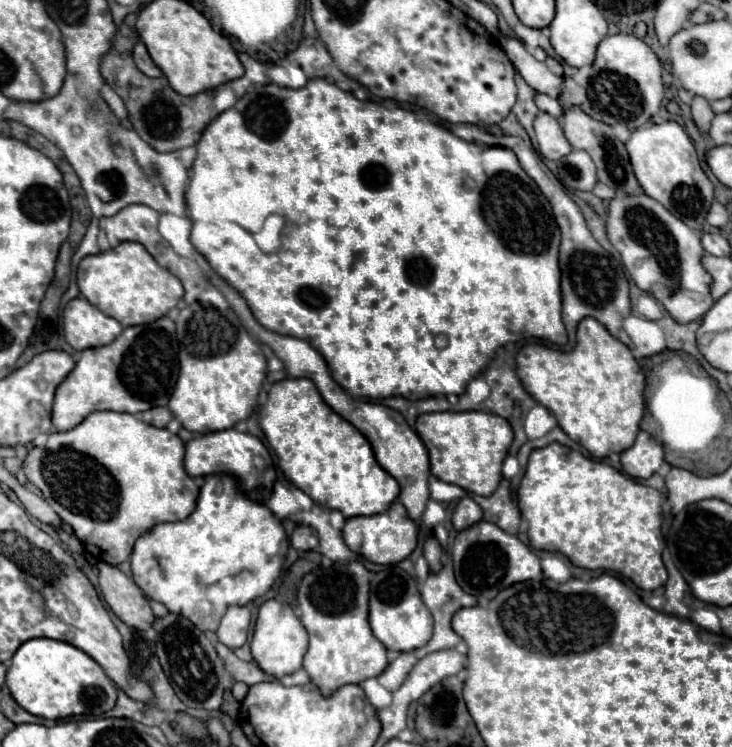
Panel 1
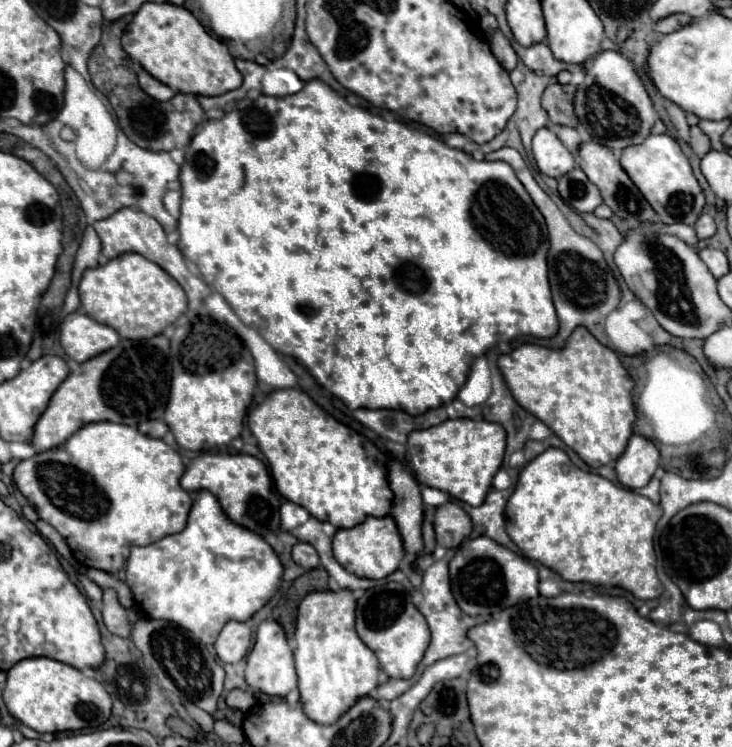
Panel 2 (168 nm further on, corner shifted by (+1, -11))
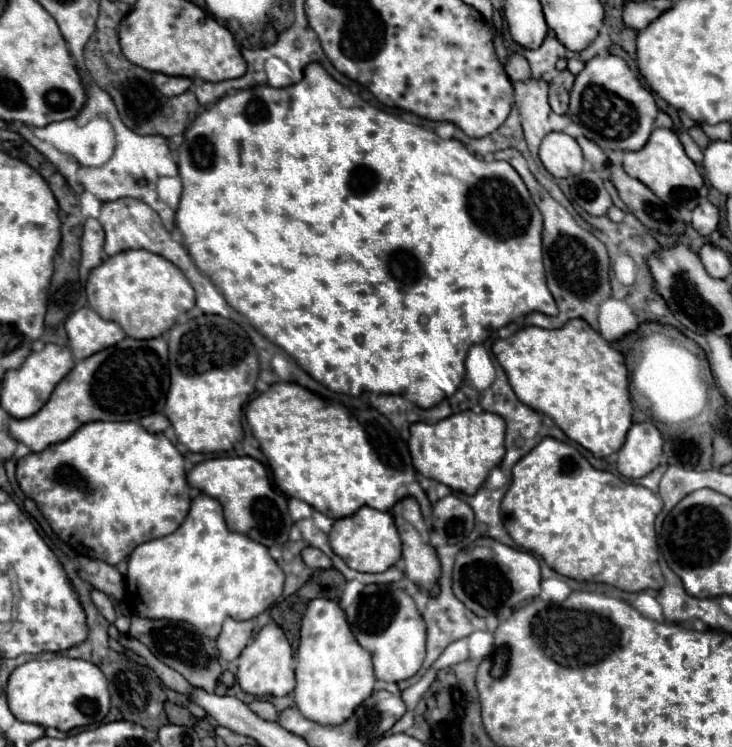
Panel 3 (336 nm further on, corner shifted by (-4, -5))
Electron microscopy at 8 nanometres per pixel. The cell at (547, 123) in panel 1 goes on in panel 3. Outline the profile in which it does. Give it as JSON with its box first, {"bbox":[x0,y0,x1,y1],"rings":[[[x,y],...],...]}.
{"bbox":[540,133,582,177],"rings":[[[550,133],[540,145],[540,161],[552,177],[570,177],[582,171],[582,149],[566,133]]]}

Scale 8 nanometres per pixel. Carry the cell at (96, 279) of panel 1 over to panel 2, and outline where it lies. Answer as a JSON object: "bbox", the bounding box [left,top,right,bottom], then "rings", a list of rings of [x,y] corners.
{"bbox":[79,253,187,341],"rings":[[[123,253],[123,255],[107,261],[101,267],[87,269],[83,273],[83,279],[79,285],[79,297],[81,297],[81,307],[85,309],[87,315],[91,315],[95,321],[119,331],[119,335],[123,339],[133,339],[133,341],[149,339],[149,337],[163,333],[167,325],[175,323],[187,311],[187,295],[181,289],[181,285],[171,275],[167,275],[159,265],[147,261],[139,253]]]}

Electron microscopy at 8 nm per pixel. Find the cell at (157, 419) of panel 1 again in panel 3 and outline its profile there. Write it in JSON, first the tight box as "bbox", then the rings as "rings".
{"bbox":[140,413,170,433],"rings":[[[152,413],[152,415],[144,417],[140,423],[142,423],[142,427],[148,429],[150,433],[162,433],[166,427],[170,427],[170,421],[168,421],[162,413]]]}

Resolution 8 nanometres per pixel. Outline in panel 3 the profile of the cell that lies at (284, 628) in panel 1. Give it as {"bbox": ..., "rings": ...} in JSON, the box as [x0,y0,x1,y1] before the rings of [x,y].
{"bbox":[236,623,296,697],"rings":[[[268,623],[266,627],[262,627],[256,639],[244,647],[244,651],[238,657],[236,681],[244,693],[250,693],[256,697],[262,697],[262,695],[284,697],[294,689],[296,681],[294,681],[294,669],[292,669],[292,647],[284,631],[276,623]]]}

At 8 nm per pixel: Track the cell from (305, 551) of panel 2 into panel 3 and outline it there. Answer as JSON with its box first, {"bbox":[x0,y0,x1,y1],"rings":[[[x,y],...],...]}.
{"bbox":[302,547,332,569],"rings":[[[306,547],[306,549],[302,551],[302,559],[304,559],[304,563],[306,563],[308,567],[312,567],[312,569],[330,569],[330,567],[332,567],[332,561],[330,561],[324,553],[320,553],[320,549]]]}

